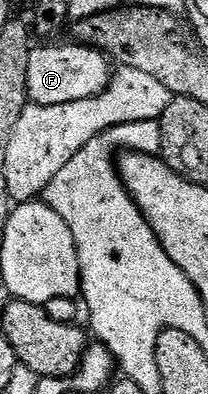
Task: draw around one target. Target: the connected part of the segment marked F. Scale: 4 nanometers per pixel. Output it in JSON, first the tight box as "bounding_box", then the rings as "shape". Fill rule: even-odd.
{"bounding_box":[28,43,112,105],"shape":[[[46,43],[43,49],[38,47],[31,48],[30,58],[28,59],[28,95],[30,101],[35,105],[55,105],[56,103],[76,103],[80,99],[88,99],[100,95],[110,85],[112,80],[112,67],[111,62],[108,60],[105,53],[100,52],[99,49],[91,49],[89,45],[80,45],[77,43],[69,43],[70,45],[50,45],[54,43]]]}

